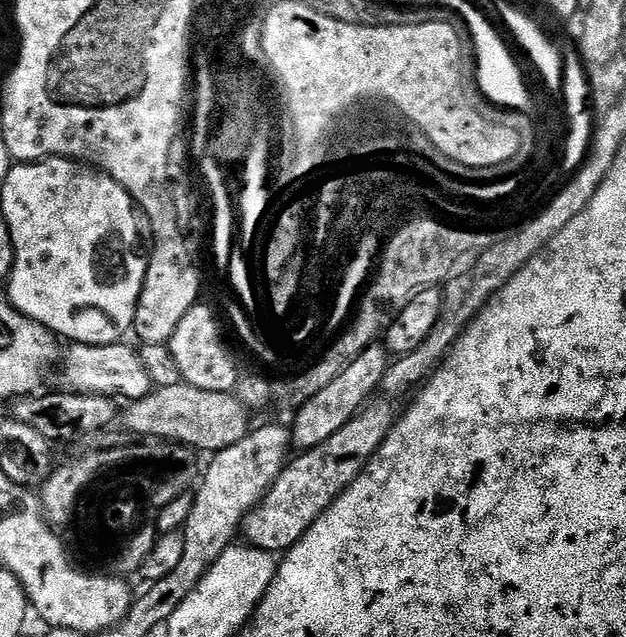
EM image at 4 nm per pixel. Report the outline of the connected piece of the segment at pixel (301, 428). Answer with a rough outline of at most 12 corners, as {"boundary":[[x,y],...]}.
{"boundary":[[370,344],[345,372],[307,398],[292,425],[299,452],[335,433],[337,404],[357,415],[390,368],[383,344]]}

